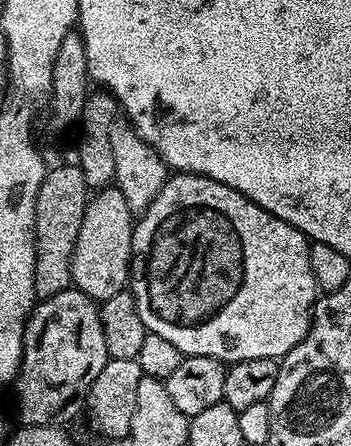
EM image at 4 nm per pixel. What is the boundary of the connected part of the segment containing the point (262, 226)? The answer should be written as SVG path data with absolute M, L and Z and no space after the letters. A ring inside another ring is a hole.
M175 172L168 175L165 186L161 186L161 194L157 194L157 198L153 198L153 202L145 211L134 221L131 230L131 275L129 277L129 291L137 302L137 310L141 314L141 322L147 327L148 332L153 334L161 334L161 338L165 338L168 342L173 342L173 346L177 346L177 350L181 350L184 356L204 356L205 358L217 358L226 362L228 365L237 362L245 362L249 358L269 358L274 360L281 358L289 350L293 350L293 346L297 346L297 342L301 342L305 338L305 334L311 328L311 313L315 311L315 301L317 299L317 289L315 287L315 279L313 278L313 266L309 266L309 250L311 244L301 230L297 230L289 222L285 222L281 218L277 218L271 212L266 212L261 206L257 206L249 198L245 198L245 194L241 194L237 190L233 190L229 186L225 186L221 182L217 182L208 176L198 176L192 172Z

